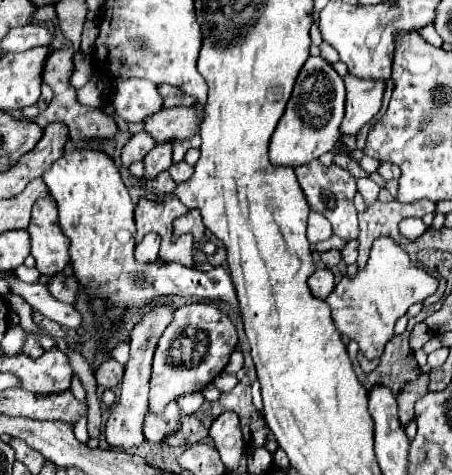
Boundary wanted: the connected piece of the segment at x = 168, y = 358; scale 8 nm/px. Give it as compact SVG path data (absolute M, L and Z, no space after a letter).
M196 302L180 306L174 312L172 324L162 334L154 354L148 410L152 414L160 414L172 400L178 400L190 392L202 392L224 370L236 346L238 334L234 324L214 304Z

